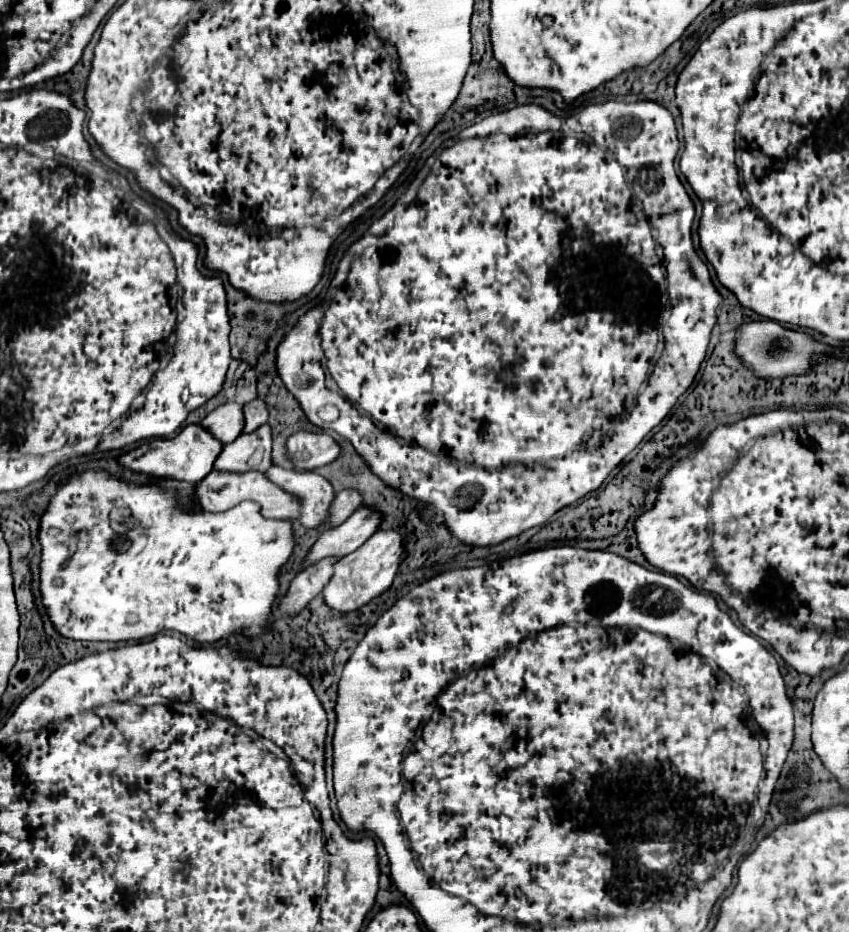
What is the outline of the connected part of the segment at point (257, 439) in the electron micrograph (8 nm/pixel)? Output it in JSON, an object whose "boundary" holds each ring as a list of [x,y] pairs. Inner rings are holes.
{"boundary":[[[261,425],[253,433],[239,435],[219,453],[213,469],[245,473],[267,471],[271,467],[271,427]]]}

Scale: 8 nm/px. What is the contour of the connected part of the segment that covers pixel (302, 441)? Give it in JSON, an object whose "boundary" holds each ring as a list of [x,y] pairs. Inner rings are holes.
{"boundary":[[[297,431],[287,439],[287,453],[299,471],[313,471],[339,457],[339,445],[323,433]]]}

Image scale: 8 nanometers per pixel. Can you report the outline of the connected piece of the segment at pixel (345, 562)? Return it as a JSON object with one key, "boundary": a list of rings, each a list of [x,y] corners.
{"boundary":[[[377,531],[357,551],[341,557],[335,563],[331,581],[323,589],[325,605],[339,613],[349,613],[367,605],[371,599],[375,599],[385,589],[391,587],[393,577],[397,575],[399,563],[403,561],[403,557],[405,557],[403,537],[395,531]]]}

